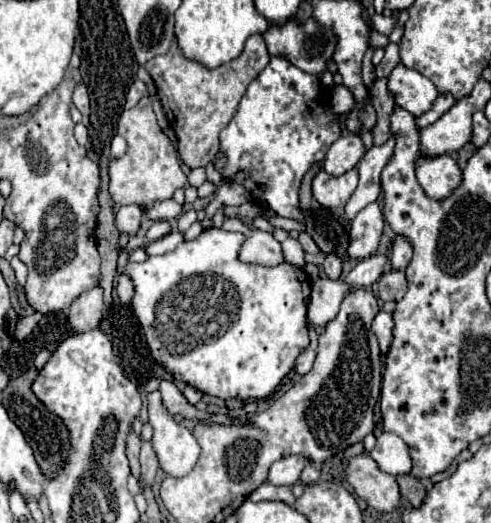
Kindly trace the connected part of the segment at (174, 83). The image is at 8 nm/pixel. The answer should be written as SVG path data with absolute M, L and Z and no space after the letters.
M252 35L246 41L244 51L216 69L206 69L204 65L182 57L180 49L170 45L170 51L158 57L152 57L144 67L156 83L158 99L164 107L164 113L178 137L180 159L190 167L206 167L214 161L220 149L220 131L236 115L238 103L246 93L248 83L270 63L270 53L266 49L262 35Z

